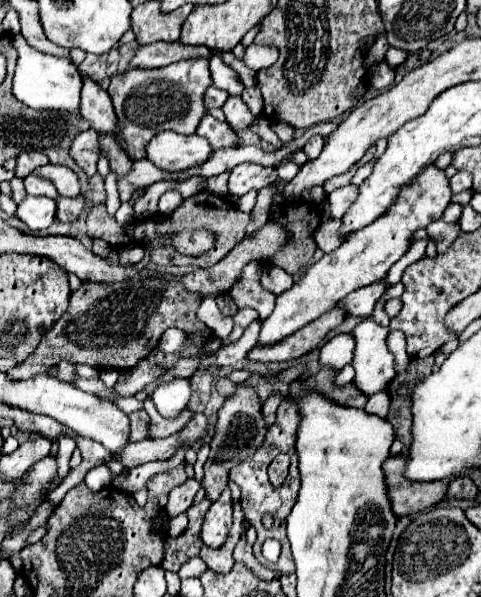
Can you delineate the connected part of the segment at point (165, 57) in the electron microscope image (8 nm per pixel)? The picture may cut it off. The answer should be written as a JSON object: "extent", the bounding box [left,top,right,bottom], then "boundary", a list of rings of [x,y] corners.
{"extent":[128,40,214,68],"boundary":[[[180,40],[176,42],[154,42],[148,46],[142,46],[134,60],[130,62],[128,68],[162,68],[168,66],[172,62],[184,60],[184,58],[194,58],[194,56],[204,56],[210,58],[214,52],[210,52],[210,48],[202,48],[202,46],[186,46]]]}

